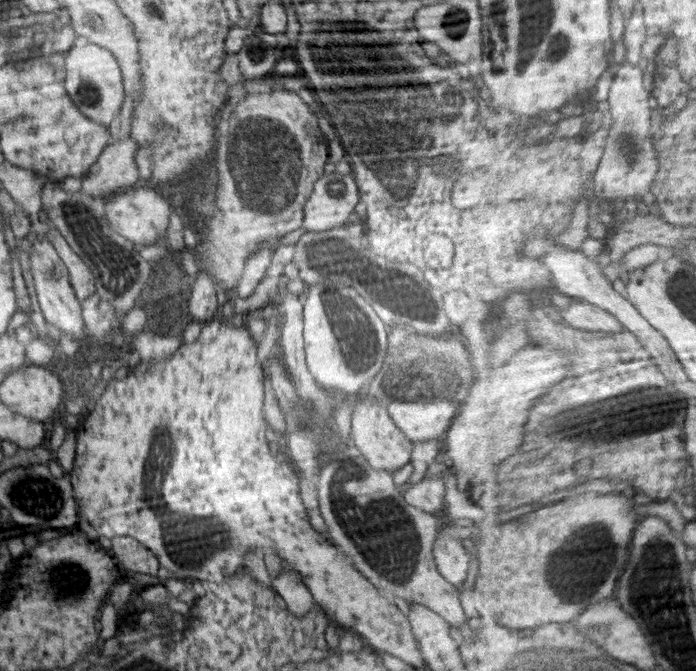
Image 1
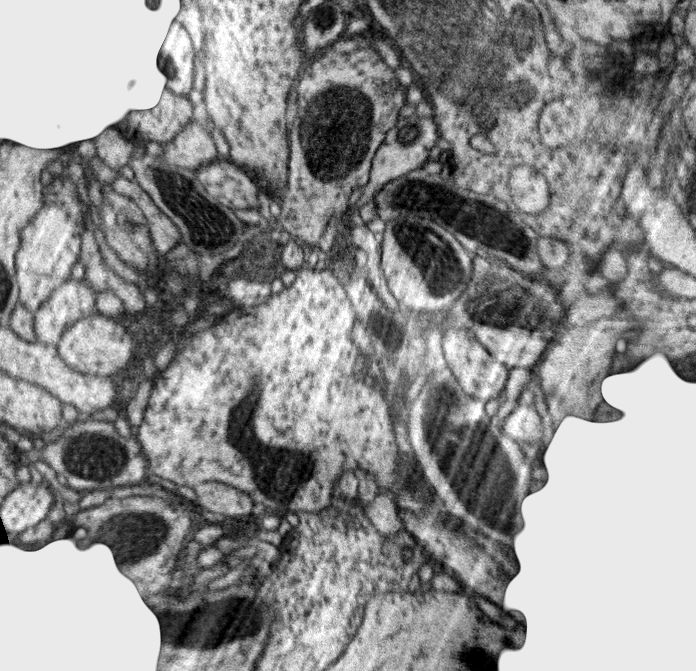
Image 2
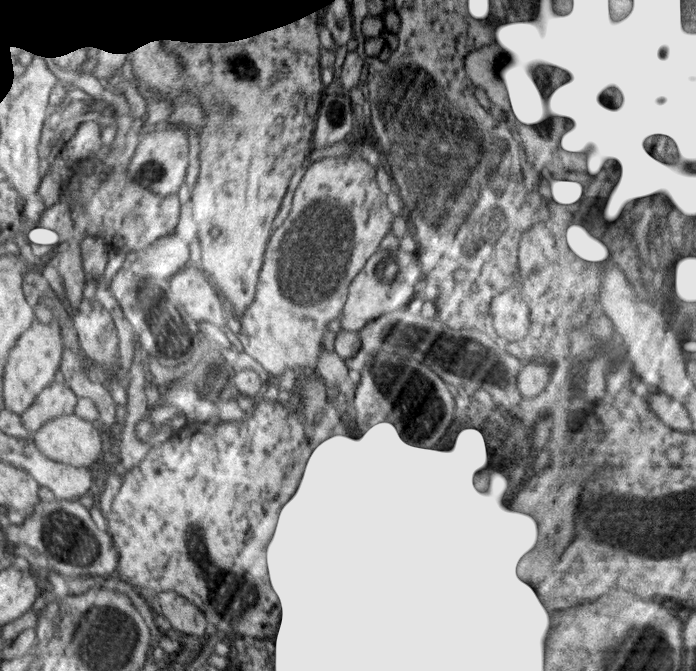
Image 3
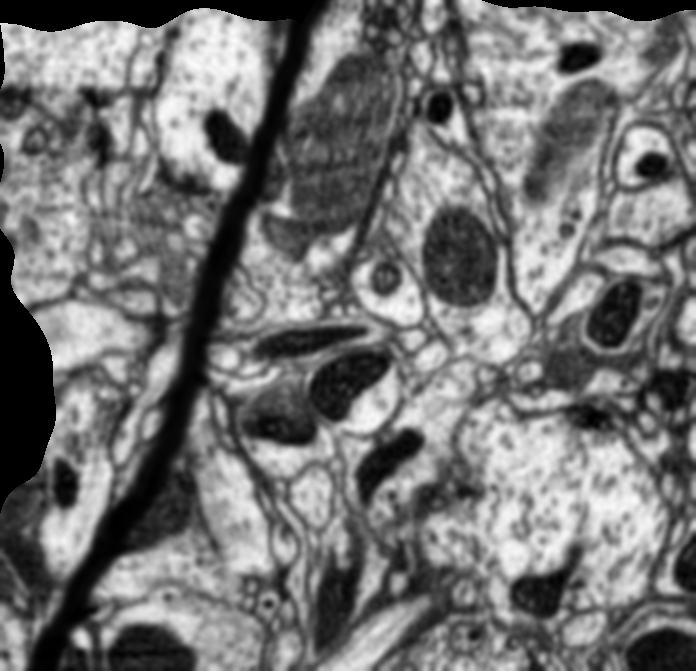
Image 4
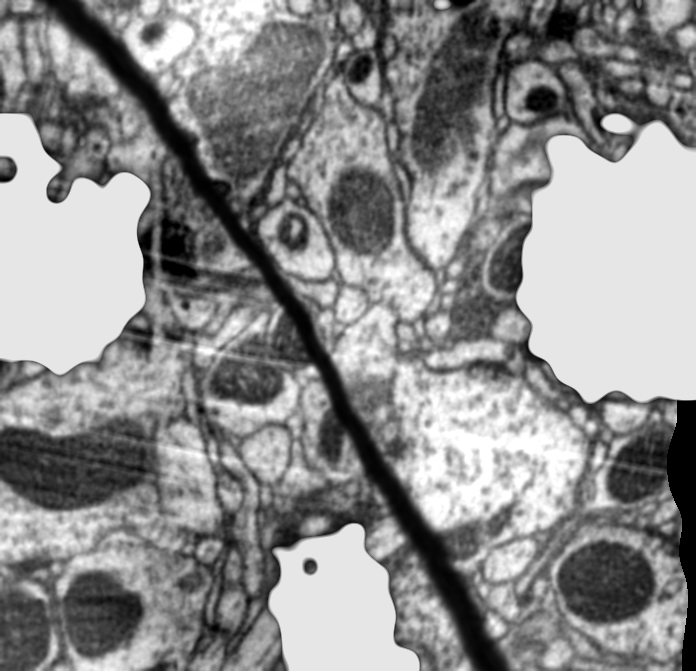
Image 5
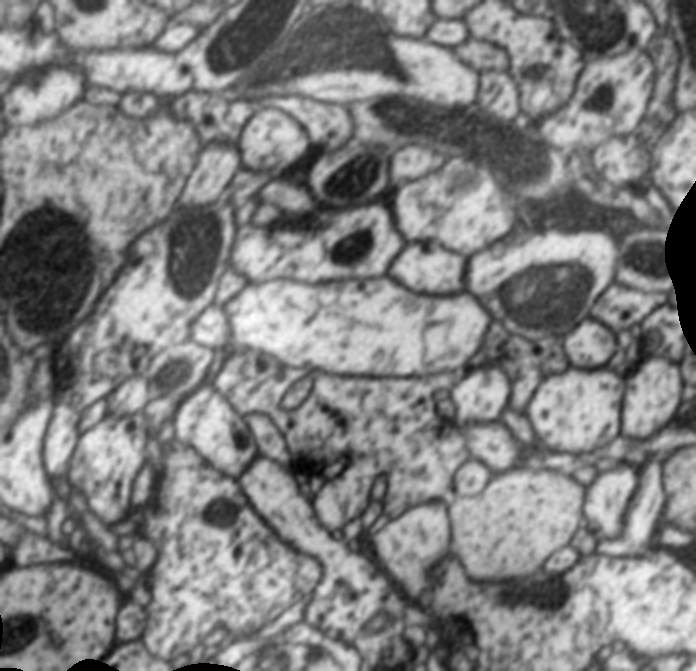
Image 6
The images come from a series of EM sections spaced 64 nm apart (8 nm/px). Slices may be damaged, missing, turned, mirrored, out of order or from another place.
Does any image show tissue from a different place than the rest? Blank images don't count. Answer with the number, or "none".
6

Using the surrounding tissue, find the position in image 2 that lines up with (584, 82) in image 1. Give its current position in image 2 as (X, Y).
(657, 14)

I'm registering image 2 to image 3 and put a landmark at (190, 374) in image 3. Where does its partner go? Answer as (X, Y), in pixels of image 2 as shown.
(234, 258)

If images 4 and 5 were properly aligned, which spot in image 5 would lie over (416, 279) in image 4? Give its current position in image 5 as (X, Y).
(317, 229)

